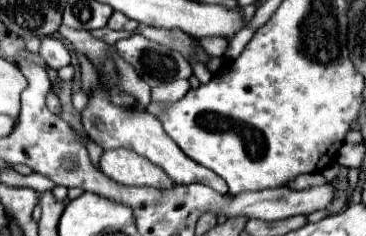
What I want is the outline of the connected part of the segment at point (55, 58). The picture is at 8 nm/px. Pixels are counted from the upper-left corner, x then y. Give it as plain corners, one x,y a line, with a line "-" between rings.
50,35
50,37
44,37
42,39
42,45
40,45
40,55
44,57
46,65
50,69
62,69
66,65
70,65
72,61
72,51
70,51
70,45
60,39
58,35

